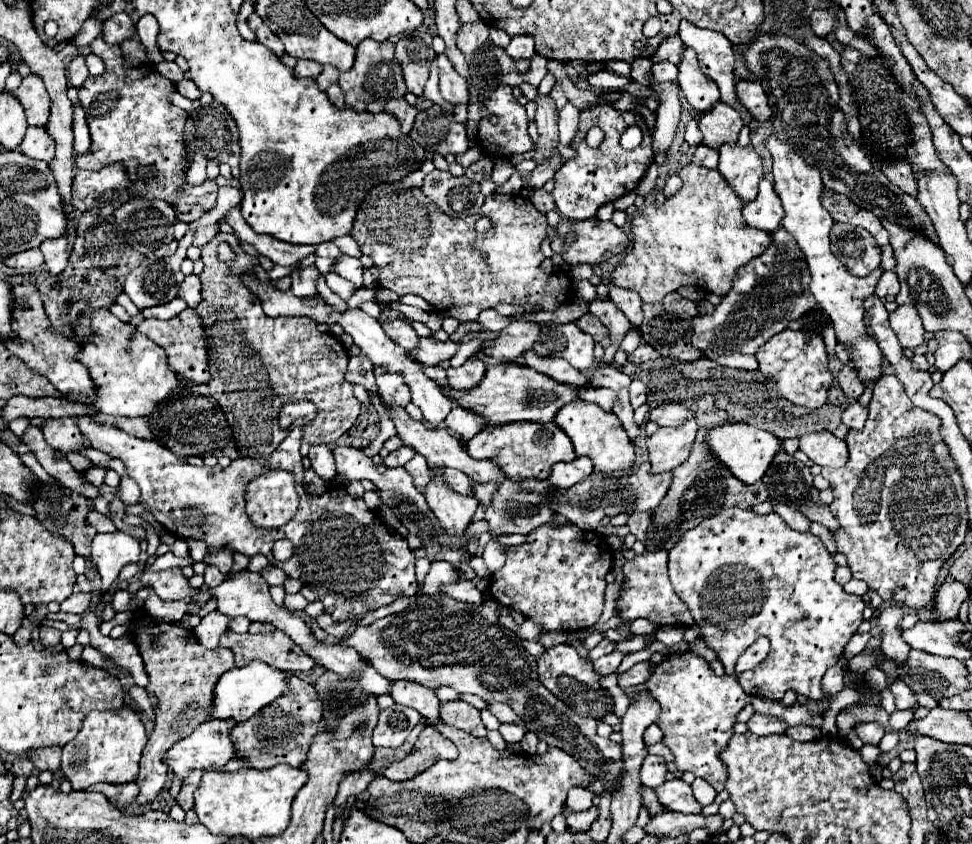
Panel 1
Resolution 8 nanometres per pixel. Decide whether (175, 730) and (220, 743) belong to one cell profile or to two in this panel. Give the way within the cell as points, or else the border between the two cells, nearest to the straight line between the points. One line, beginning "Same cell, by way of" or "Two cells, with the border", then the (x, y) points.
Two cells, with the border (171, 776), (169, 766), (165, 761), (165, 755), (168, 753), (168, 750), (176, 742), (192, 734), (200, 724), (207, 722), (209, 719)

